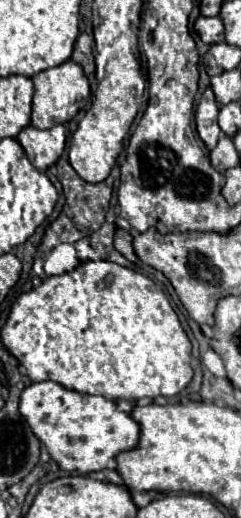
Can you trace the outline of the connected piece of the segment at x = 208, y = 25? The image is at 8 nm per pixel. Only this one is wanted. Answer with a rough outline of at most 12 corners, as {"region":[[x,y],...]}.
{"region":[[197,18],[195,32],[205,44],[225,40],[221,18]]}

